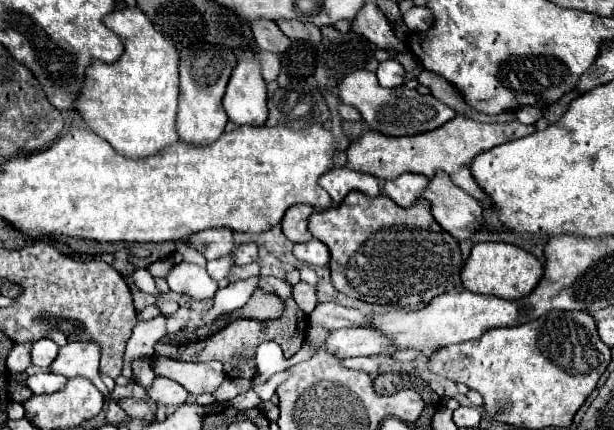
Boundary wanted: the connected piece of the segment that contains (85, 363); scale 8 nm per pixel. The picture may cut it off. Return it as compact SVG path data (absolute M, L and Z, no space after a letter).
M71 342L59 350L49 370L55 374L63 374L65 378L75 378L75 376L89 378L99 388L104 398L109 399L110 392L99 376L100 356L100 348L93 342Z

